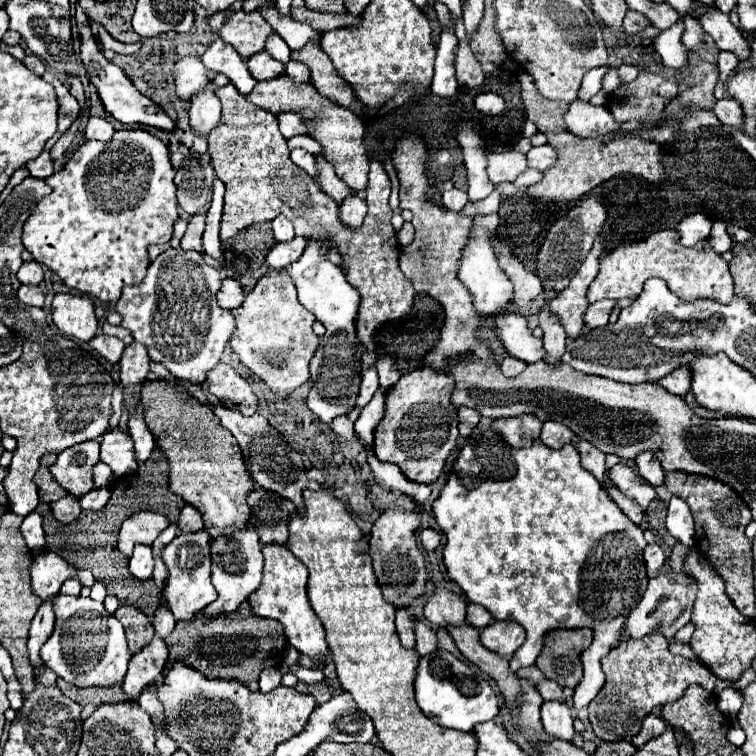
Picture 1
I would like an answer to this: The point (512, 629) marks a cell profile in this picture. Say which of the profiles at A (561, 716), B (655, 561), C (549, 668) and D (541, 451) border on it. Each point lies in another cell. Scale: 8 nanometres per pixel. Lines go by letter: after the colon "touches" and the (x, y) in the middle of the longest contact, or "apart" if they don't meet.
A: apart
B: apart
C: apart
D: touches (521, 627)

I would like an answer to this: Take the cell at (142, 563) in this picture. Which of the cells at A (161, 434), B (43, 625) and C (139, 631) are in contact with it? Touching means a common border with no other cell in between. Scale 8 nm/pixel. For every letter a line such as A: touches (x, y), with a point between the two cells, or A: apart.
A: apart
B: apart
C: apart

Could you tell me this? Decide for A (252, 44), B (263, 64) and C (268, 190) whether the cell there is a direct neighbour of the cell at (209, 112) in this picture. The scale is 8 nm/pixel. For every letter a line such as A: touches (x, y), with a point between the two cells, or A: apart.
A: apart
B: apart
C: touches (220, 111)

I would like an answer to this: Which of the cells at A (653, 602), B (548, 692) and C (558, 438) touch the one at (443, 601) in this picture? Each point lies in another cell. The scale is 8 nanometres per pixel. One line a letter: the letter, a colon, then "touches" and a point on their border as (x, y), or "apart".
A: apart
B: apart
C: apart

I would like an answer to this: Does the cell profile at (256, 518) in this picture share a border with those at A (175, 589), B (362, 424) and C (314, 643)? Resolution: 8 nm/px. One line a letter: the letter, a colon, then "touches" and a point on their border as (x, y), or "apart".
A: apart
B: apart
C: touches (273, 542)

